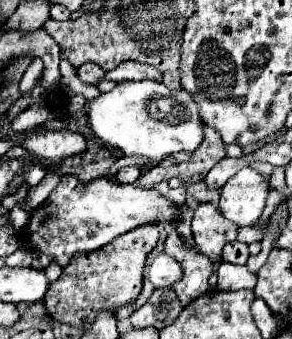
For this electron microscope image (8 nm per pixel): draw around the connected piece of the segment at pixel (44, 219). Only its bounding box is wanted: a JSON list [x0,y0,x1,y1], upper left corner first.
[24,175,178,267]

